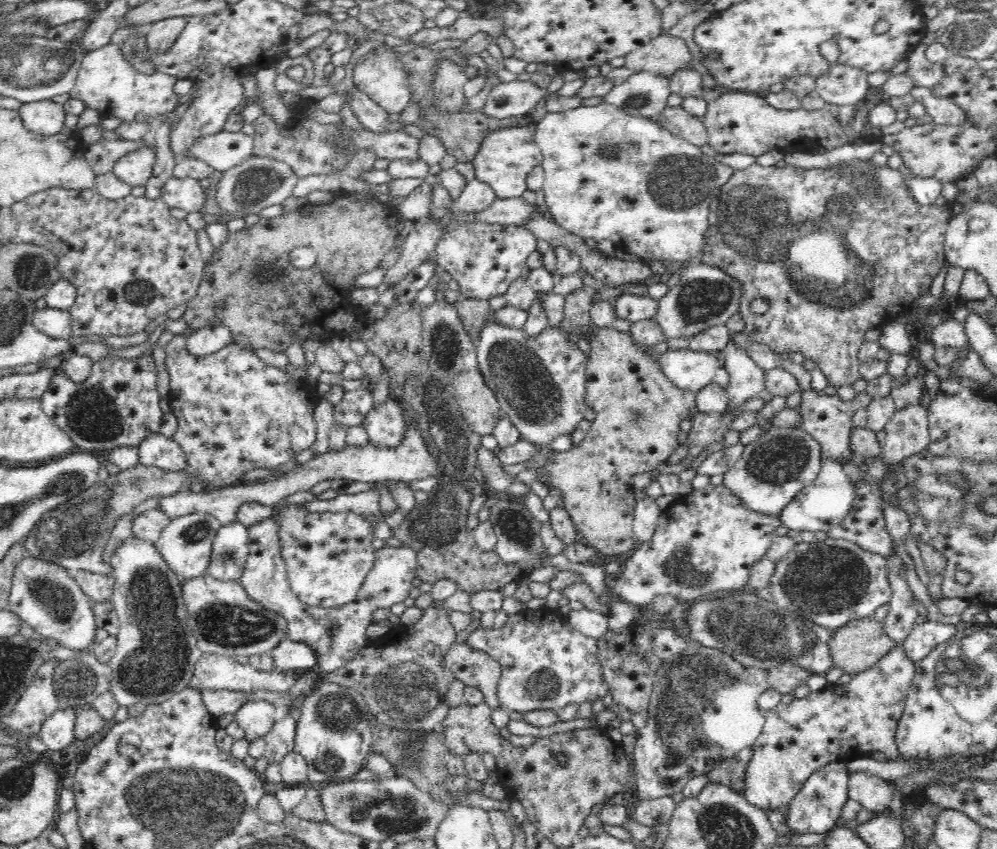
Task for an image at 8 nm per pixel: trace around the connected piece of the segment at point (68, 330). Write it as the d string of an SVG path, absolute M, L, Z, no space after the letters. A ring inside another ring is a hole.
M46 307L36 309L33 315L34 328L54 339L68 340L73 336L72 319L69 310Z

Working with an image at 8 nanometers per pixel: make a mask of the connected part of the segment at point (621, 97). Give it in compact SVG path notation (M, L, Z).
M638 72L629 76L622 84L614 85L605 96L605 101L624 109L632 116L656 120L667 107L670 94L668 76Z

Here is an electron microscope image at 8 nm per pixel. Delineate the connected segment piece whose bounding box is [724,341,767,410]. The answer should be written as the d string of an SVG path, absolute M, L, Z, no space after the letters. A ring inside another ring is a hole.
M732 341L724 348L726 353L726 371L730 373L730 385L727 389L729 410L738 408L746 398L757 396L766 388L766 372L756 365L744 349L738 349ZM756 386L756 394L752 394Z

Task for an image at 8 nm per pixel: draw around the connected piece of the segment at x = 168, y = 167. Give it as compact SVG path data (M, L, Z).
M176 103L176 106L166 115L165 121L161 124L154 136L156 141L156 164L154 164L152 176L148 179L144 192L144 195L152 200L161 197L161 188L173 177L176 162L170 148L170 135L172 122L178 119L176 109L180 105L181 103Z

